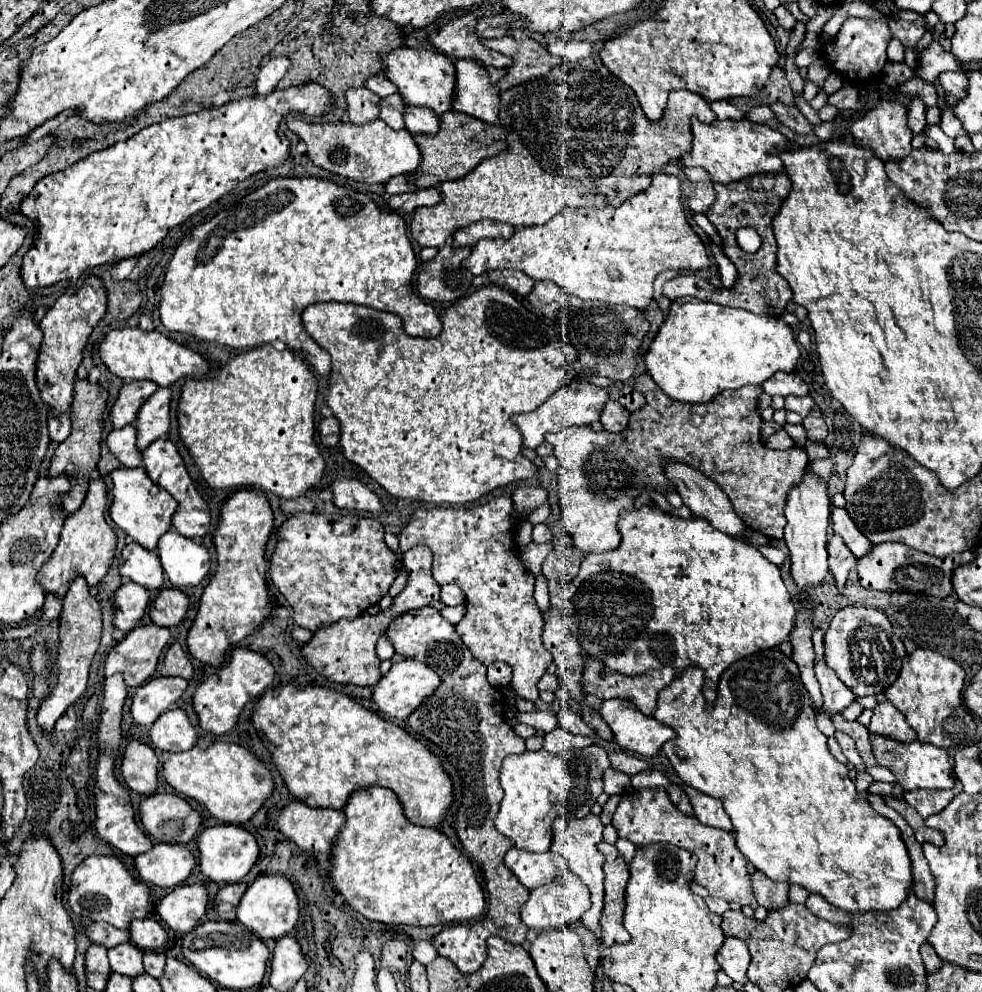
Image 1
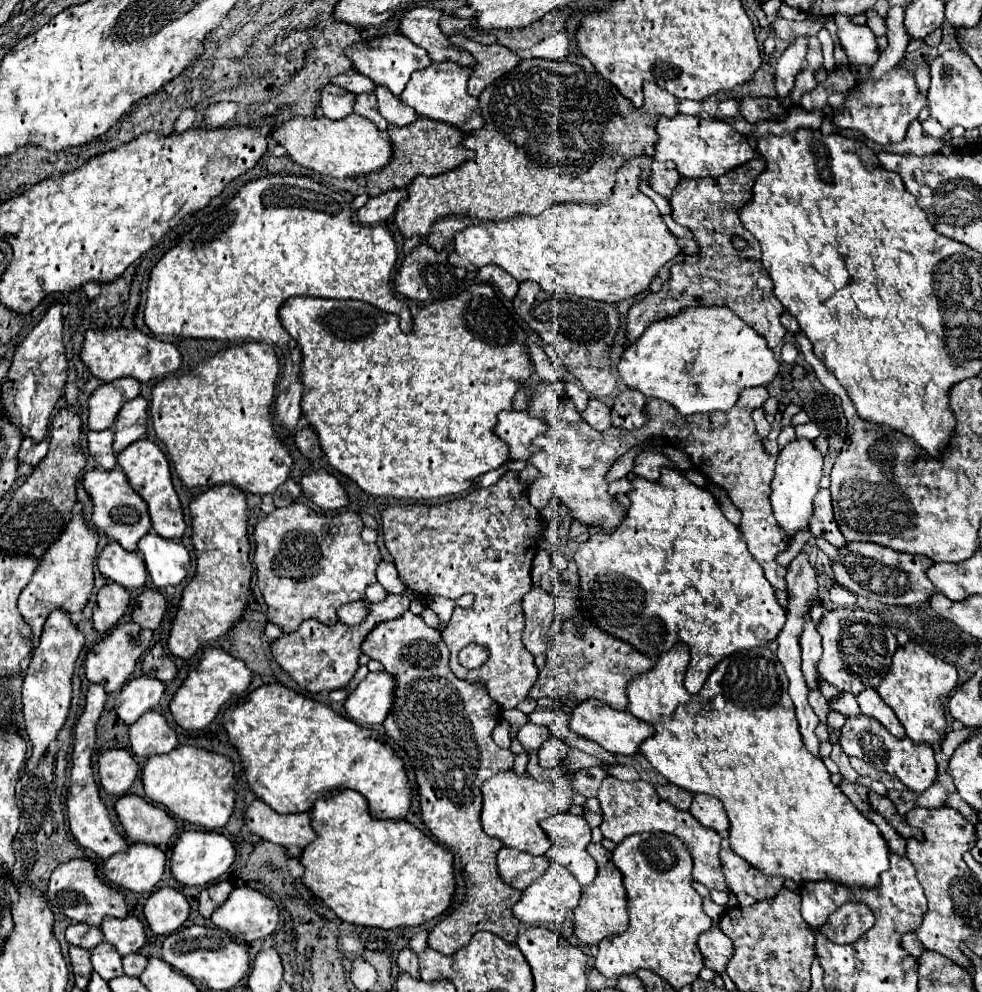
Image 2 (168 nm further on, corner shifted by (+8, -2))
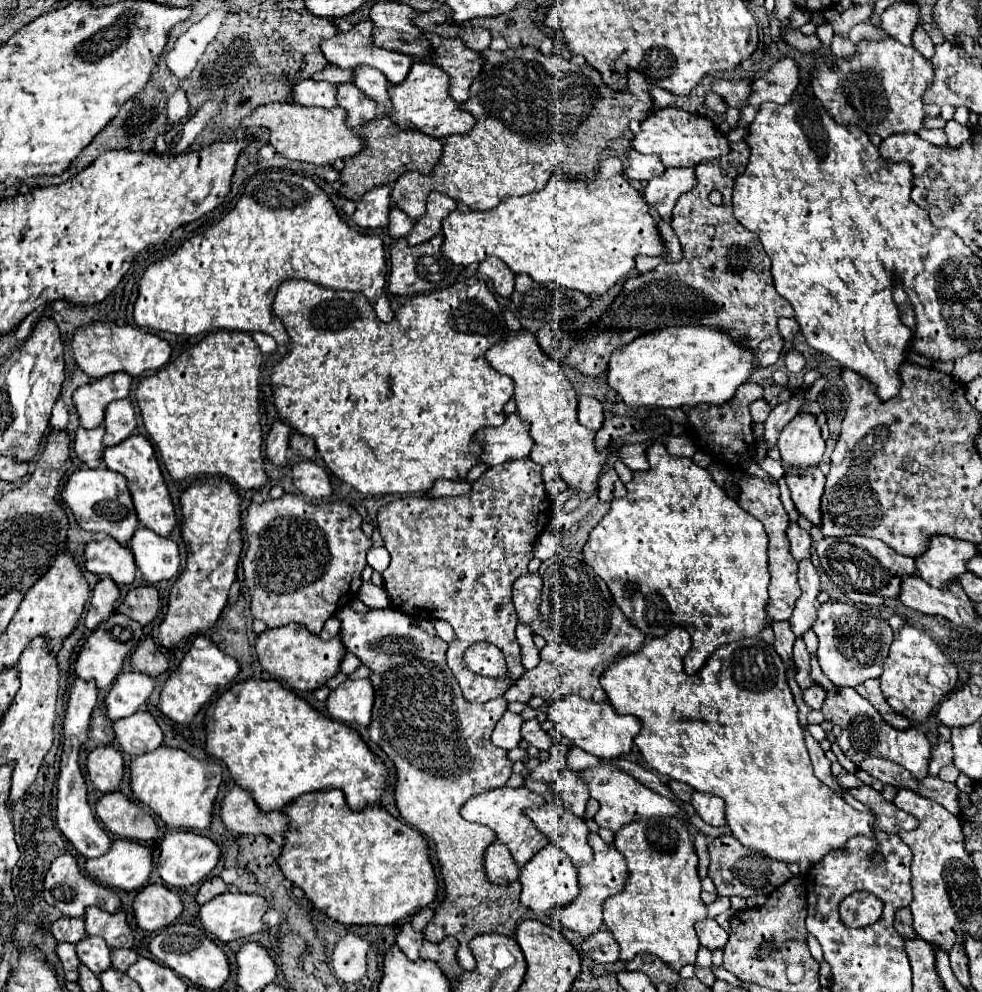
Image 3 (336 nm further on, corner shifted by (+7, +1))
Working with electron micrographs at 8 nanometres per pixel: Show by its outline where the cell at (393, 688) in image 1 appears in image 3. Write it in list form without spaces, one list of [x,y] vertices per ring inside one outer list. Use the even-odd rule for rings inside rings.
[[[346,679],[342,685],[330,691],[326,699],[326,711],[342,723],[370,725],[372,701],[374,693],[368,679]]]

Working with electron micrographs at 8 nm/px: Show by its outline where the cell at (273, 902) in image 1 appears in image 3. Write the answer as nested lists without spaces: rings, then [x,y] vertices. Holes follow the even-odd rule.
[[[224,893],[212,901],[208,901],[204,907],[200,907],[200,925],[212,933],[216,939],[228,943],[234,939],[244,939],[252,933],[258,933],[262,929],[262,915],[266,913],[268,903],[260,895],[246,895],[246,893]]]

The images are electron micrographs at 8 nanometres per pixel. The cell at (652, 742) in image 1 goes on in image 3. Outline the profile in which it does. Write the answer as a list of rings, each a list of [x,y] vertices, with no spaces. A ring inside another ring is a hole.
[[[566,695],[558,699],[550,711],[548,719],[554,723],[554,727],[560,731],[562,737],[570,739],[576,747],[600,757],[600,759],[616,759],[630,751],[634,737],[640,731],[640,721],[632,715],[618,715],[608,701],[604,703],[592,703],[578,695]]]

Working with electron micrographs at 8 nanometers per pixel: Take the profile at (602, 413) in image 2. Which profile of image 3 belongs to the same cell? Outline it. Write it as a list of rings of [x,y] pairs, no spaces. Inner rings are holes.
[[[582,395],[578,399],[578,421],[588,427],[588,429],[594,429],[598,431],[602,427],[602,421],[604,421],[604,409],[602,409],[602,403],[594,397],[586,397]]]

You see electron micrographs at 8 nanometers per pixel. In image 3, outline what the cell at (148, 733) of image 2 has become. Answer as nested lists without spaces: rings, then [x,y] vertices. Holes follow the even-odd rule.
[[[136,711],[126,719],[114,721],[118,745],[128,755],[144,755],[162,745],[162,729],[148,711]]]

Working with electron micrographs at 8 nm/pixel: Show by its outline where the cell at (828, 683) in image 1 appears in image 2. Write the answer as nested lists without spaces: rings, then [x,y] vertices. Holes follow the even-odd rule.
[[[807,618],[807,624],[803,628],[803,636],[799,638],[801,644],[801,658],[803,658],[803,674],[807,680],[809,690],[819,690],[819,660],[821,660],[821,636],[815,628],[815,624],[811,622],[811,618]]]

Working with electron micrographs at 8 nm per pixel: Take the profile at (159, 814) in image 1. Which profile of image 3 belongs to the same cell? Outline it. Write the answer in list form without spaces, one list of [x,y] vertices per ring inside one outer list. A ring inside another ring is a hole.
[[[120,791],[106,793],[96,803],[96,817],[104,827],[120,839],[152,841],[158,837],[158,827],[140,805],[132,803]]]

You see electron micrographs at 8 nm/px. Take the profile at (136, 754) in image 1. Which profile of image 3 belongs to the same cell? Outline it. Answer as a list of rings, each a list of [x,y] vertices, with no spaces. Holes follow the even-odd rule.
[[[96,747],[86,757],[86,771],[96,791],[116,791],[124,775],[124,759],[114,747]]]

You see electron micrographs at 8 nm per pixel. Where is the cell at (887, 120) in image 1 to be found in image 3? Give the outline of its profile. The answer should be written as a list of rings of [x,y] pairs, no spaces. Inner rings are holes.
[[[884,37],[878,41],[860,41],[856,53],[850,57],[818,51],[816,69],[810,71],[810,85],[836,123],[854,123],[868,135],[876,133],[886,139],[898,131],[918,133],[922,129],[926,117],[922,93],[932,77],[932,63],[912,45],[902,45],[892,37]]]

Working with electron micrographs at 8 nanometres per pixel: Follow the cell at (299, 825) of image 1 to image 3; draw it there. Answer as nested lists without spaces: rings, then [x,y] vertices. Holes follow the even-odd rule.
[[[232,787],[220,803],[220,819],[224,827],[236,835],[284,835],[286,819],[280,811],[260,811],[242,787]]]

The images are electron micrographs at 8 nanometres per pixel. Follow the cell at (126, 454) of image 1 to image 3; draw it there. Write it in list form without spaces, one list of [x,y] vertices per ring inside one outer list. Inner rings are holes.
[[[96,427],[96,429],[76,429],[76,437],[74,437],[74,451],[78,455],[78,459],[86,465],[86,467],[100,467],[102,461],[102,453],[104,453],[104,445],[102,445],[102,437],[104,437],[104,427]]]

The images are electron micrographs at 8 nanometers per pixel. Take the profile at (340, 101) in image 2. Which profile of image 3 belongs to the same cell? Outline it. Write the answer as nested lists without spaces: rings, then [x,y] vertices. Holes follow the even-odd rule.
[[[302,79],[294,83],[292,87],[292,99],[306,107],[336,107],[336,85],[326,81],[314,81],[314,79]]]

